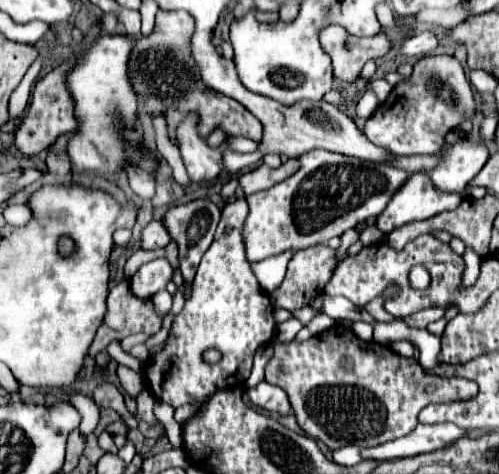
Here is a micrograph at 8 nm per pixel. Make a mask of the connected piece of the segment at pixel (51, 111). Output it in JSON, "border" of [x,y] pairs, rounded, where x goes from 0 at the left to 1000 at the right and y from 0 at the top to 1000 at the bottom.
{"border":[[[120,137],[72,171],[64,222],[48,255],[32,272],[32,314],[48,331],[80,327],[84,319],[96,319],[96,310],[112,297],[112,289],[152,272],[152,264],[156,255],[148,255],[148,213],[140,213],[140,192],[132,188],[132,137]]]}

